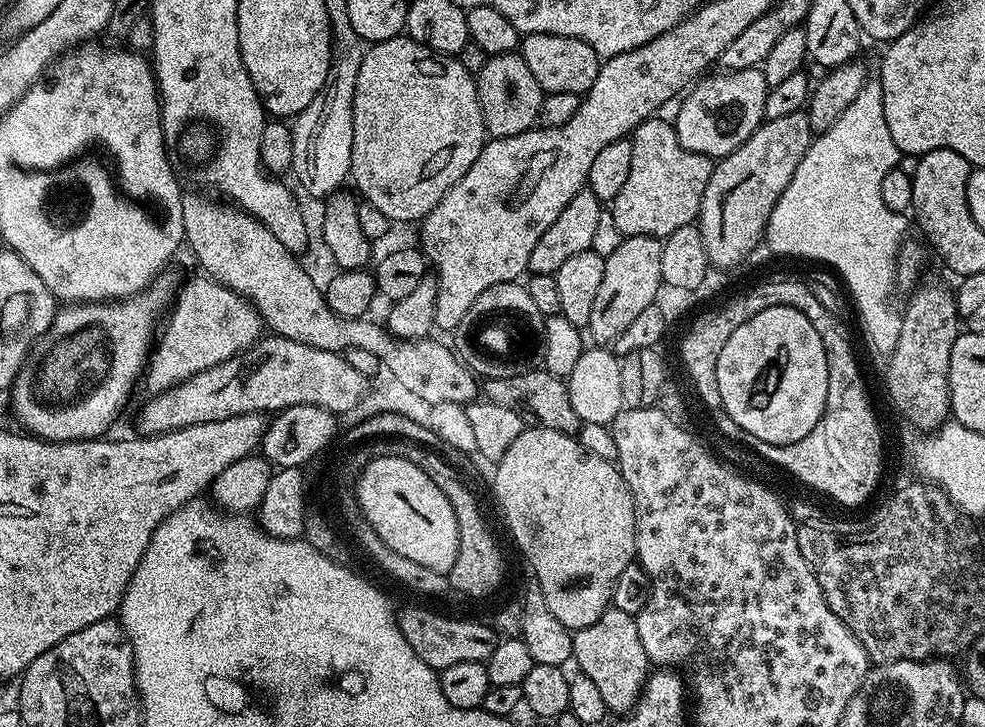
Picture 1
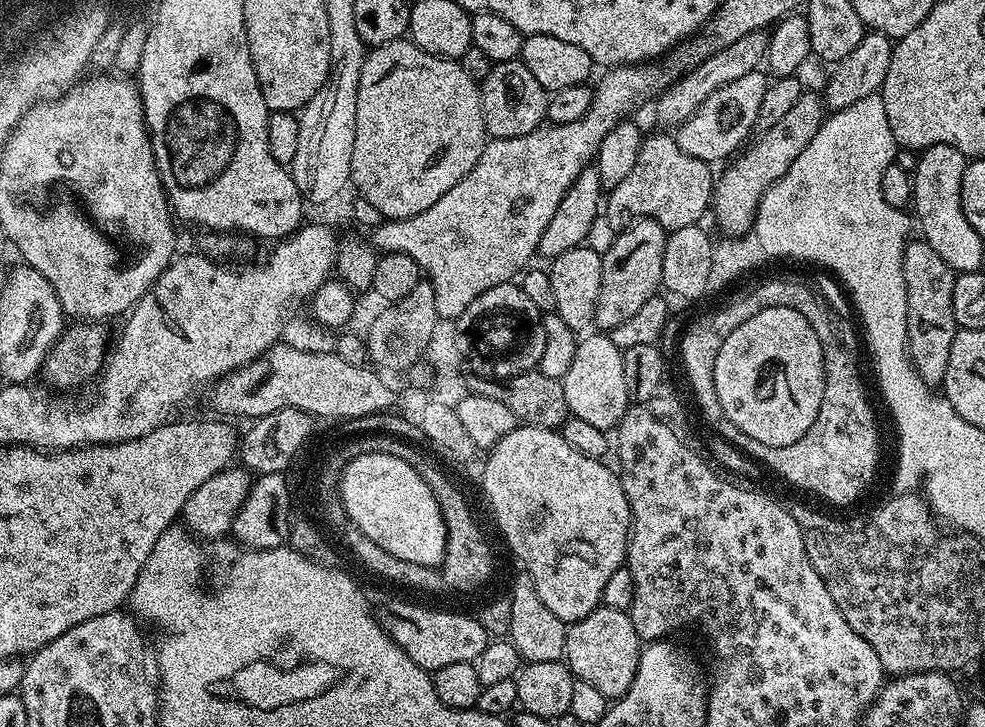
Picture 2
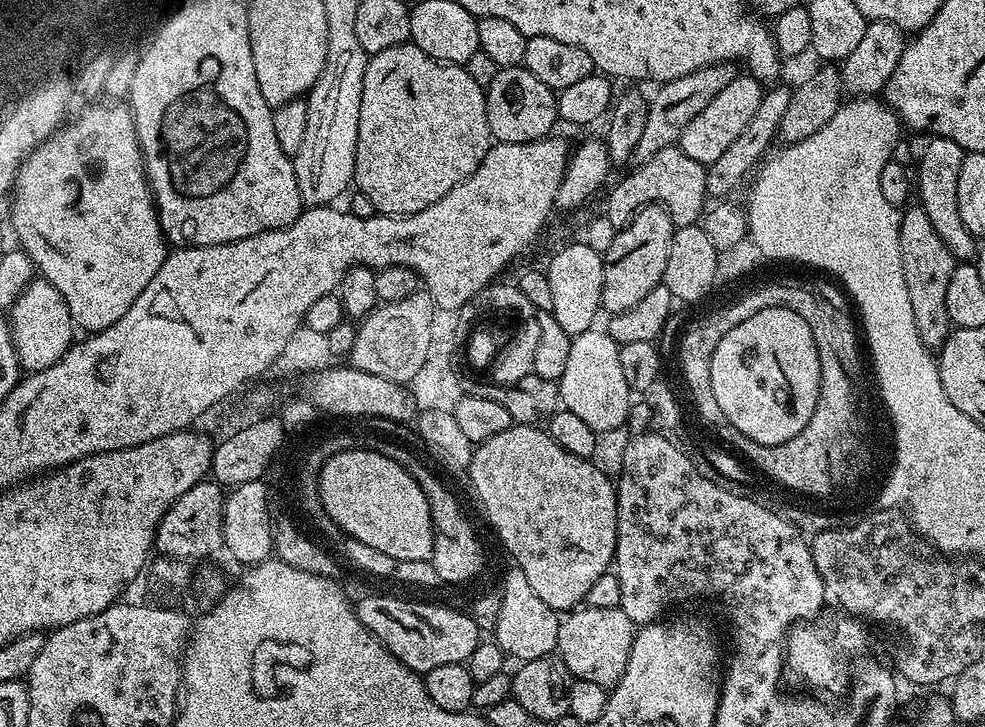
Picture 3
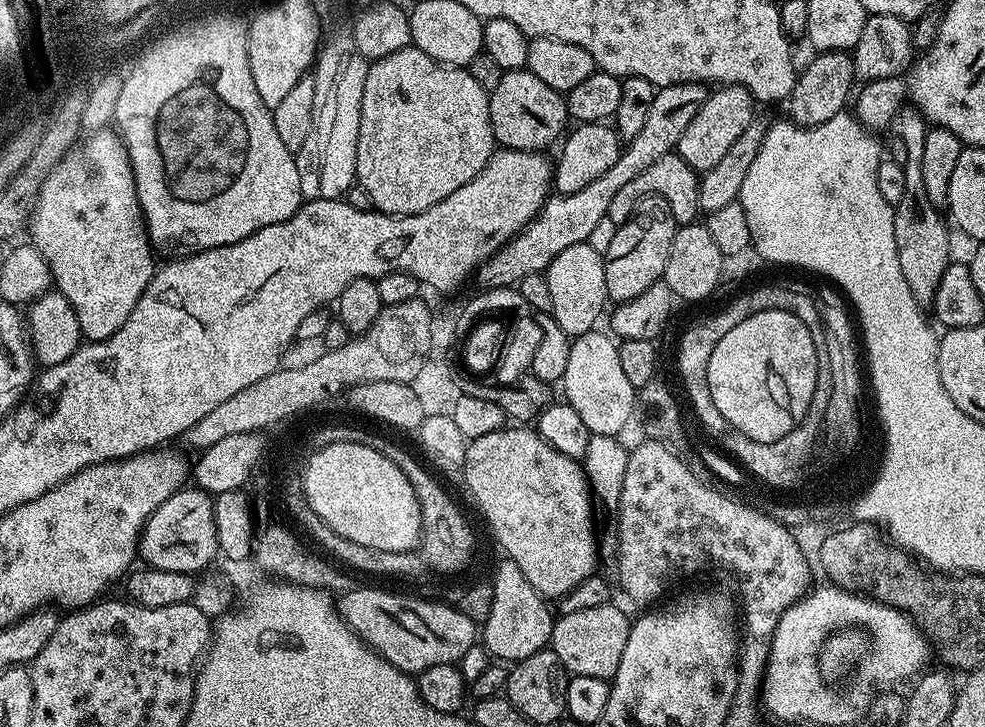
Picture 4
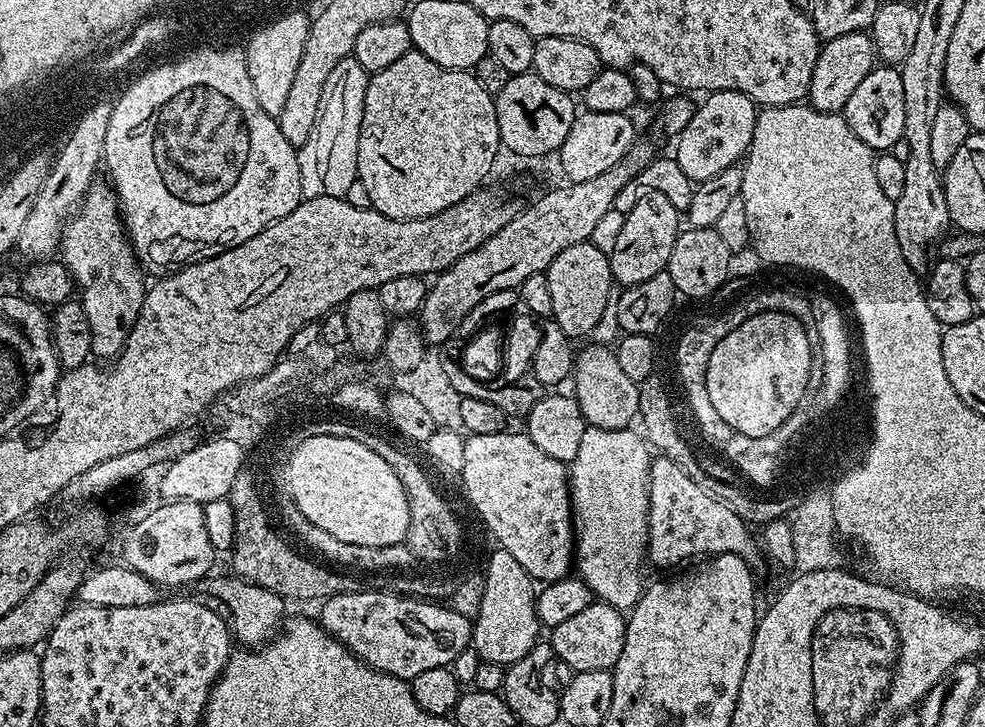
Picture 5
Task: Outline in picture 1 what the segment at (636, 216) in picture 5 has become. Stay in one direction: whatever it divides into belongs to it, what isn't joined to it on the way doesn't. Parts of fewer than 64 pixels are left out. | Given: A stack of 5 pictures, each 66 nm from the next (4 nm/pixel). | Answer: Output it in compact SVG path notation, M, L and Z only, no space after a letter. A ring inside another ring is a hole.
M625 236L618 250L604 257L602 283L598 285L598 294L594 298L594 310L590 314L586 332L597 345L608 346L630 327L635 316L646 306L655 302L655 295L662 278L662 243L654 236Z

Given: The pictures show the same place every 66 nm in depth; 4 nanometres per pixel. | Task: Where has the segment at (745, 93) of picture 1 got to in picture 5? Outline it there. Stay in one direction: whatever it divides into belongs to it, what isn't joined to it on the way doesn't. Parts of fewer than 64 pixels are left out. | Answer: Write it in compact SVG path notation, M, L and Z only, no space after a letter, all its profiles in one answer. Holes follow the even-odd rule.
M738 90L709 92L701 100L704 101L695 105L690 122L686 122L686 130L674 140L674 159L682 166L682 174L694 182L714 178L745 159L758 115L757 104Z

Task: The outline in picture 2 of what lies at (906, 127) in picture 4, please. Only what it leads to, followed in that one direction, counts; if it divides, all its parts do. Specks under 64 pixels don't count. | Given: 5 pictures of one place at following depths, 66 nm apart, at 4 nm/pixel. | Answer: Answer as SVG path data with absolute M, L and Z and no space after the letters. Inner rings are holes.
M922 238L909 239L904 245L904 281L906 282L906 330L908 331L908 357L912 360L917 374L930 386L941 383L946 374L946 362L950 362L950 346L954 346L957 334L954 318L954 282L957 273Z

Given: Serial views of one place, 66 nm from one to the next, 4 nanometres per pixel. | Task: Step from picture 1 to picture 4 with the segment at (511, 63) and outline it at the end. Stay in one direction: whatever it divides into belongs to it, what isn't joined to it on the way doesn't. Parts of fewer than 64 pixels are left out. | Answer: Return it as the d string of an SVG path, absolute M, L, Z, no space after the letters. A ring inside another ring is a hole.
M527 70L505 72L502 82L489 95L488 105L492 133L501 149L544 152L565 135L570 124L567 99Z

